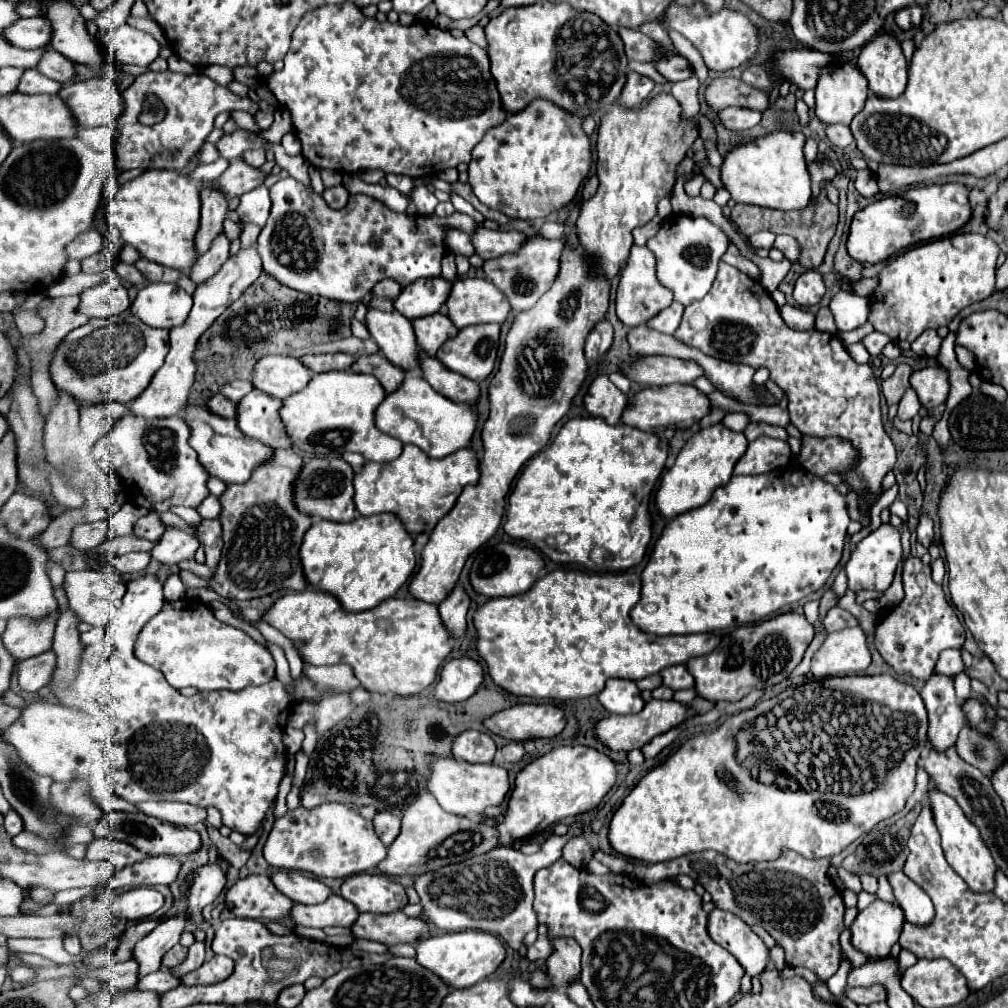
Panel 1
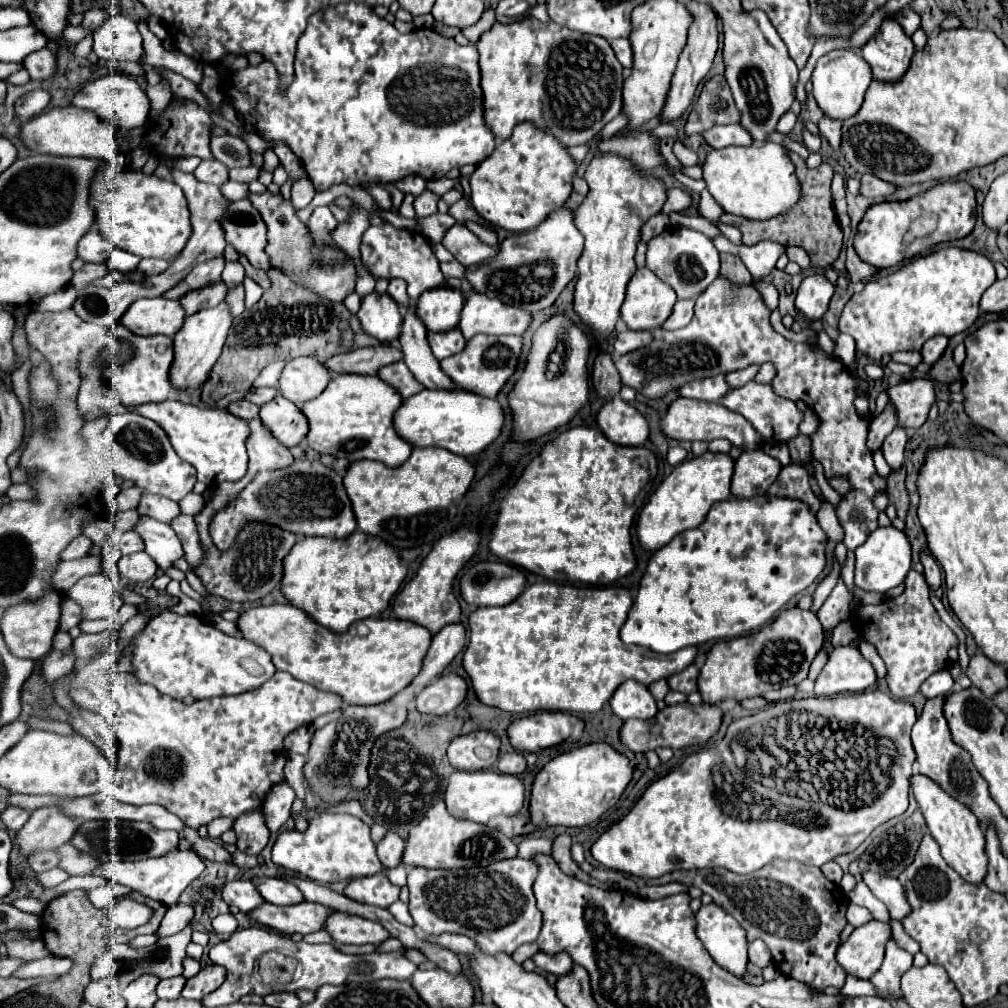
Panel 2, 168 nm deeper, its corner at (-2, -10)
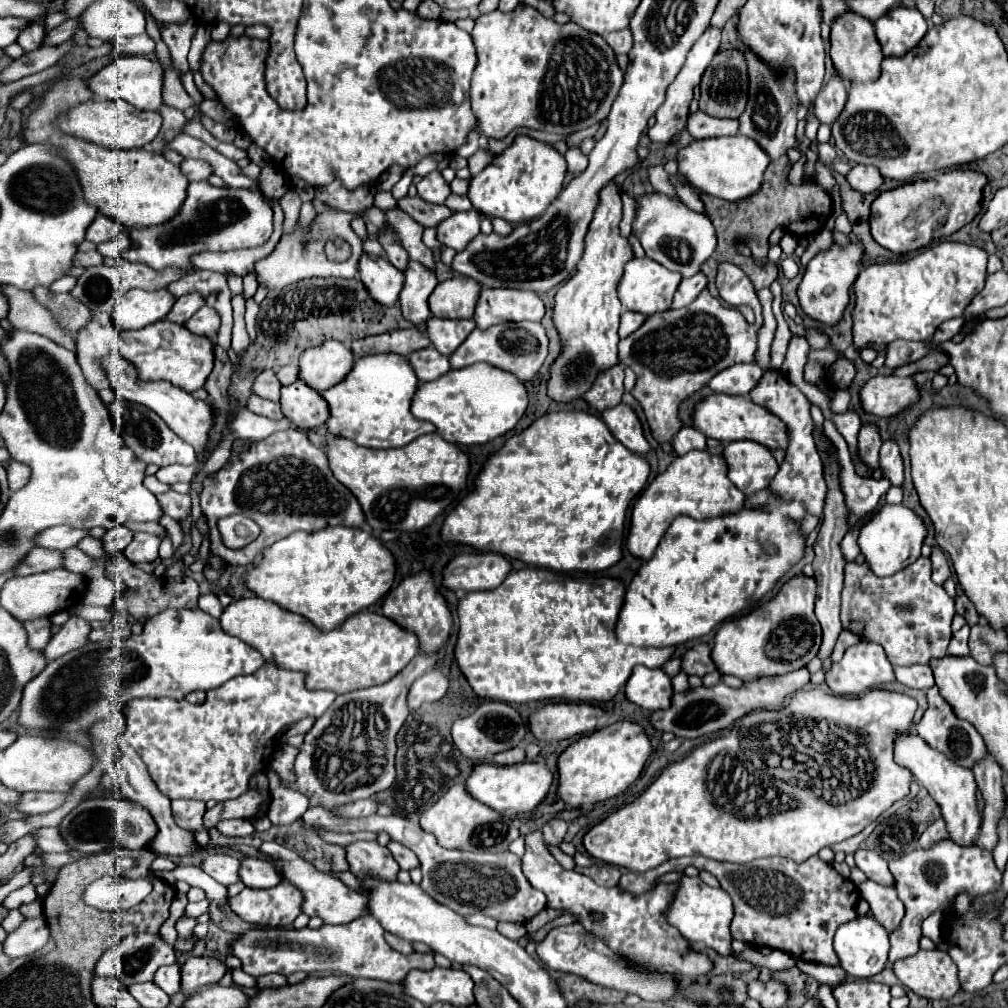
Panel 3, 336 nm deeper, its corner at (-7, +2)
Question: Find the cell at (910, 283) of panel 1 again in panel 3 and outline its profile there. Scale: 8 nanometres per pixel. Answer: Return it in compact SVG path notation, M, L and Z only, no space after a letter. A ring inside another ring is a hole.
M939 242L905 262L867 266L855 280L853 344L857 350L895 340L927 340L937 326L963 316L967 304L983 290L989 254L973 244Z

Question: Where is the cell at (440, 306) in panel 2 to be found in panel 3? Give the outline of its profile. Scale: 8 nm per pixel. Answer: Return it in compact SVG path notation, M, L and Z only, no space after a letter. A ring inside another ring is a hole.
M465 276L449 278L429 296L431 314L437 318L473 318L481 286Z

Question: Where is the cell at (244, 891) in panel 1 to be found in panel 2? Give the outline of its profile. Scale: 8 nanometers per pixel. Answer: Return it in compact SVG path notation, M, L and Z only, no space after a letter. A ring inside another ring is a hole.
M232 880L226 882L220 888L220 896L228 906L238 906L240 912L248 912L250 908L256 908L264 900L258 896L258 890L250 880Z

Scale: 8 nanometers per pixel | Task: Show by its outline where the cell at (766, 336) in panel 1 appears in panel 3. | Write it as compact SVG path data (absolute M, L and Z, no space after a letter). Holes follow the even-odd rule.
M705 288L693 304L649 316L637 332L619 342L619 362L637 374L637 384L631 394L641 402L657 442L669 442L681 428L677 418L681 400L705 386L723 368L737 362L755 362L761 304L757 302L753 310L757 320L749 324L737 308L723 306ZM713 320L719 324L713 324Z

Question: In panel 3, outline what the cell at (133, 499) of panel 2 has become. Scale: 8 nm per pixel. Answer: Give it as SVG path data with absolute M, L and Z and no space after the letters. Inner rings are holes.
M171 464L165 468L159 468L155 478L165 484L175 484L175 482L191 482L195 474L195 466L181 466L181 464Z

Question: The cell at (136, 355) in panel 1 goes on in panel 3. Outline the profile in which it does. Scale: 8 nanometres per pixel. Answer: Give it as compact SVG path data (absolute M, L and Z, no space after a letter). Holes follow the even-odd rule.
M159 320L141 330L119 330L121 332L121 354L131 360L137 370L139 380L147 382L171 382L187 392L195 392L205 386L207 376L213 370L213 342L187 332L181 324L171 324L169 320Z

